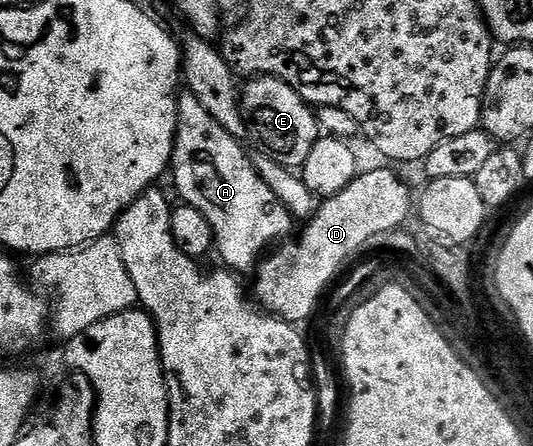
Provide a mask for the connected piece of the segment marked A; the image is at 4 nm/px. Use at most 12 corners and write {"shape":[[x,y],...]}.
{"shape":[[179,96],[169,168],[212,223],[221,264],[249,274],[289,235],[239,138]]}

